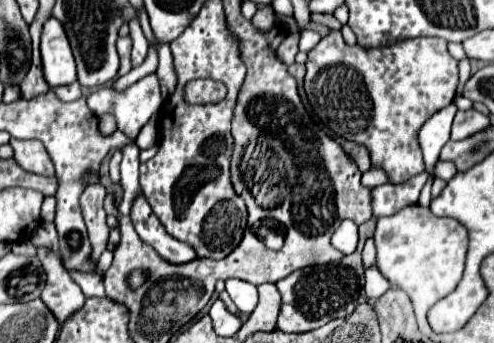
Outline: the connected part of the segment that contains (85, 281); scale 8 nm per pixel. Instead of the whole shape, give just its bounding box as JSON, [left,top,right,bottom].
[69,272,105,296]

